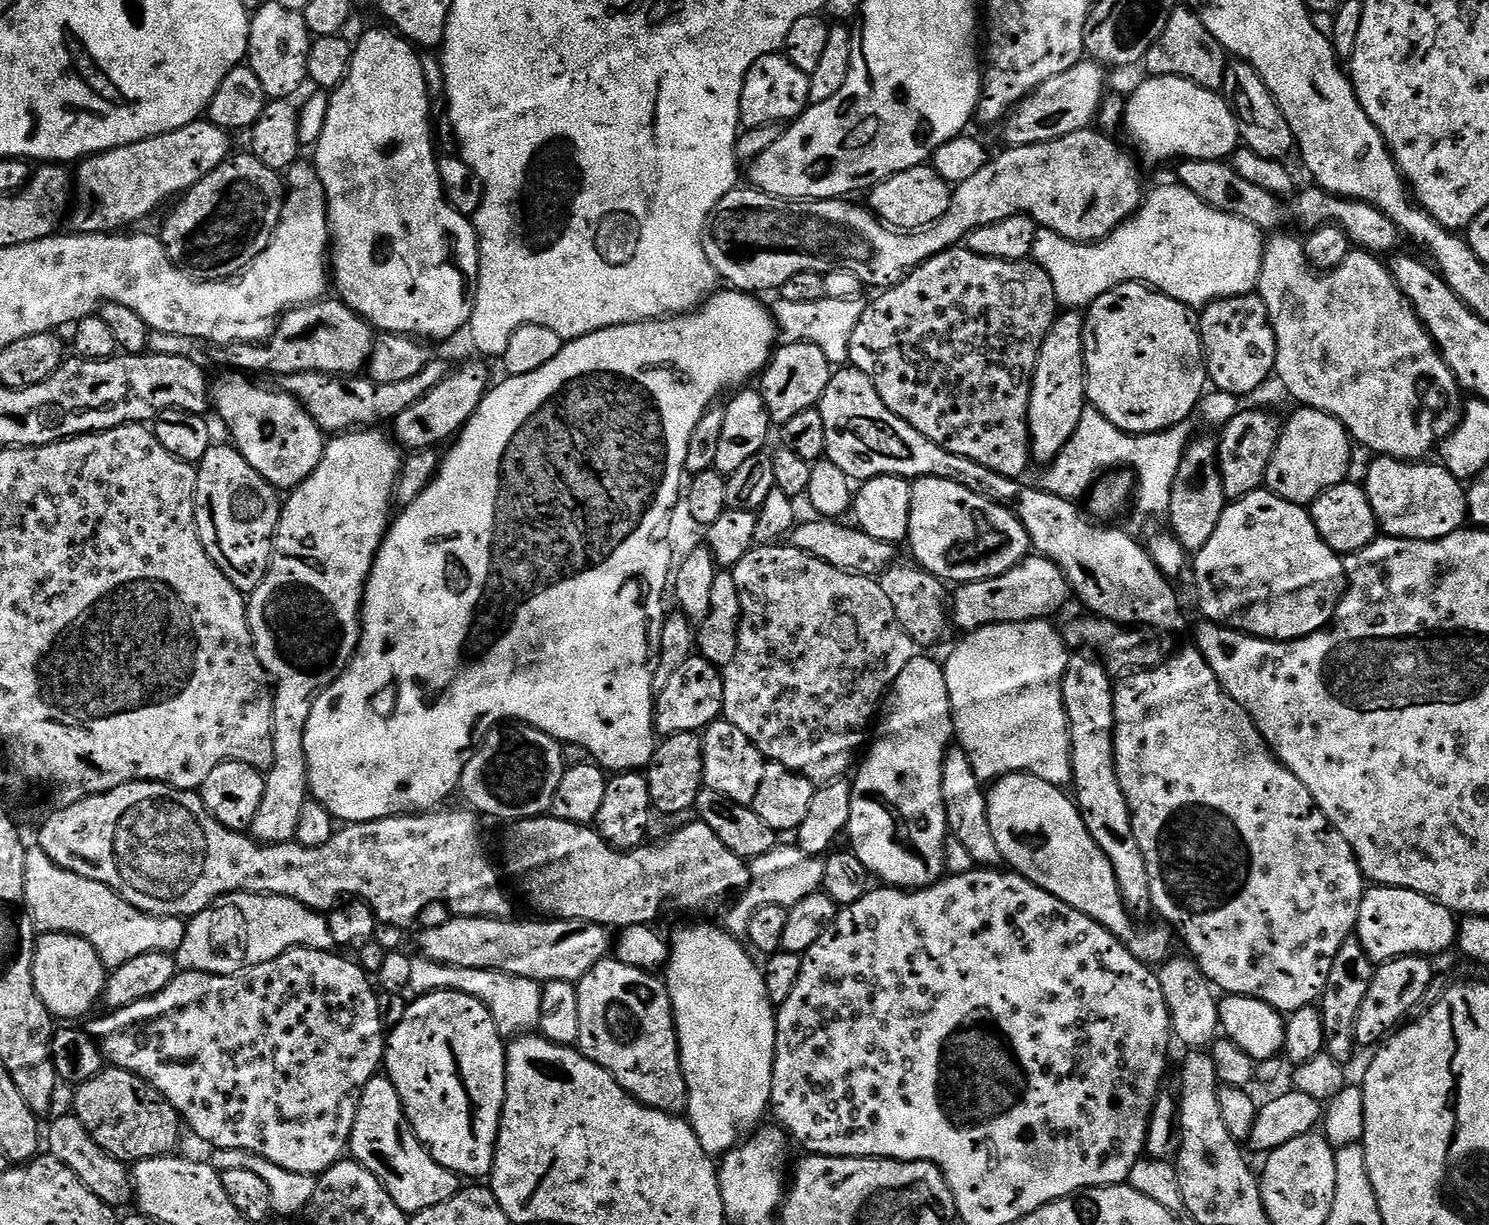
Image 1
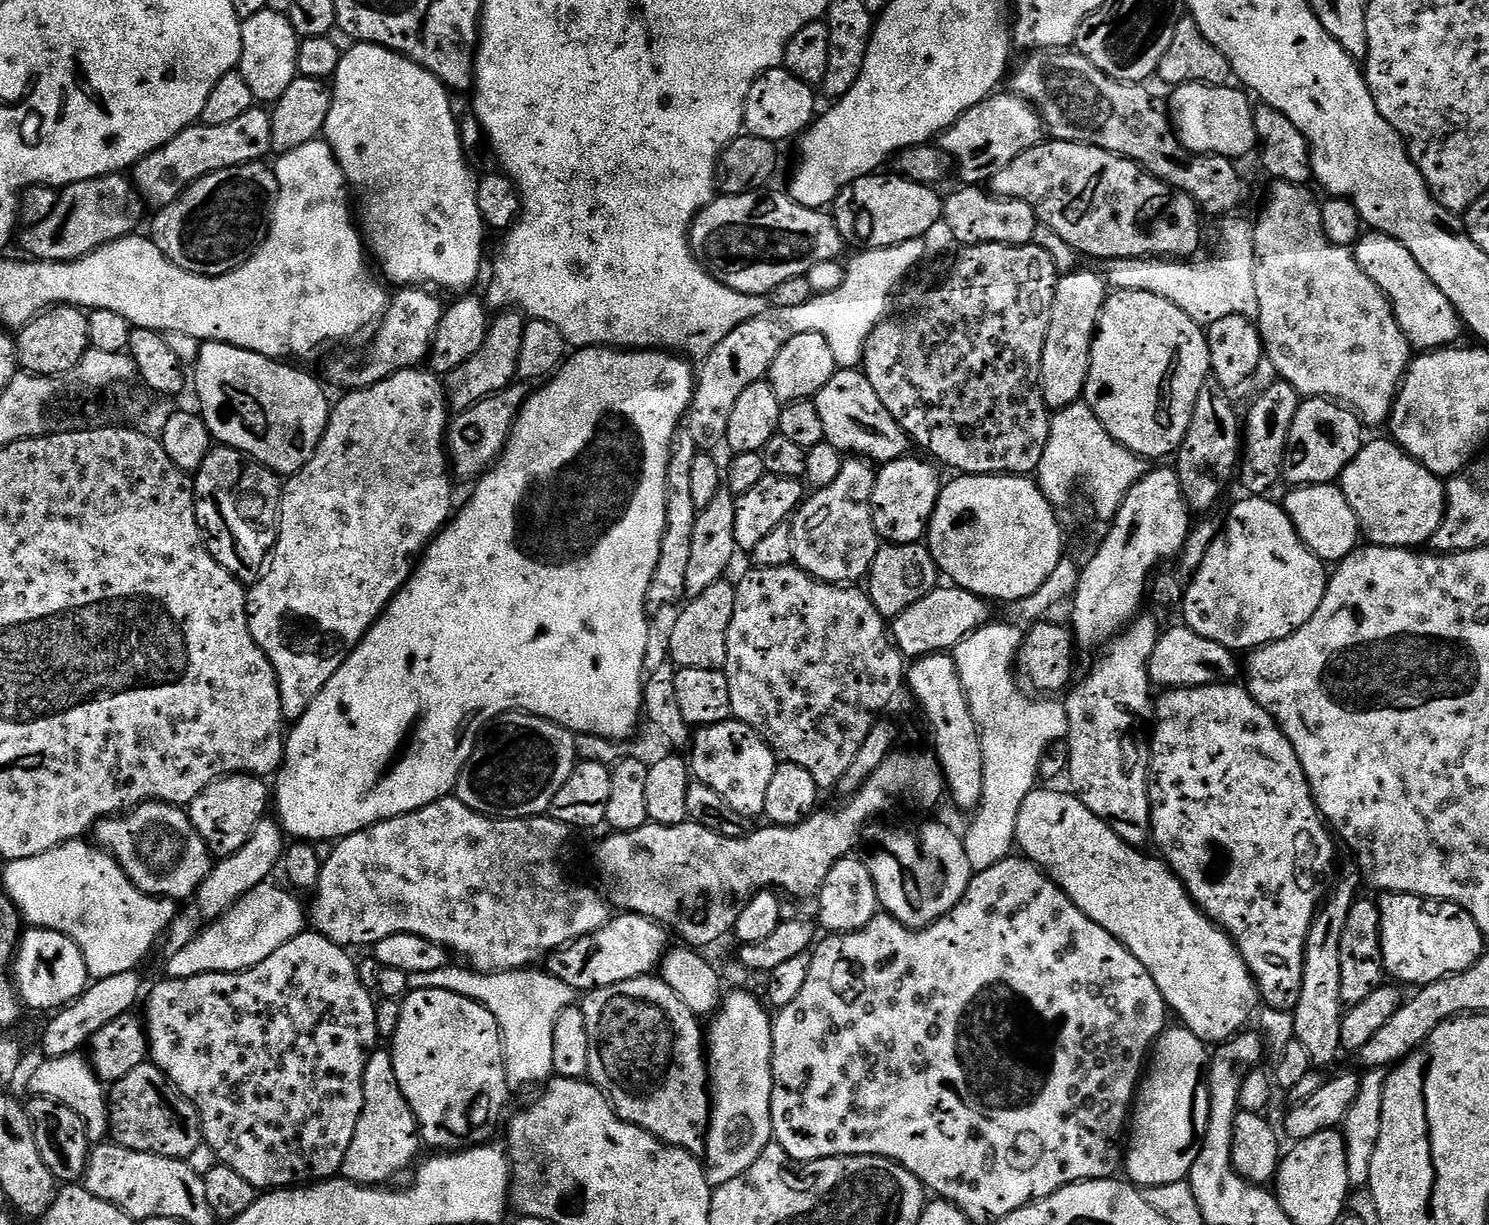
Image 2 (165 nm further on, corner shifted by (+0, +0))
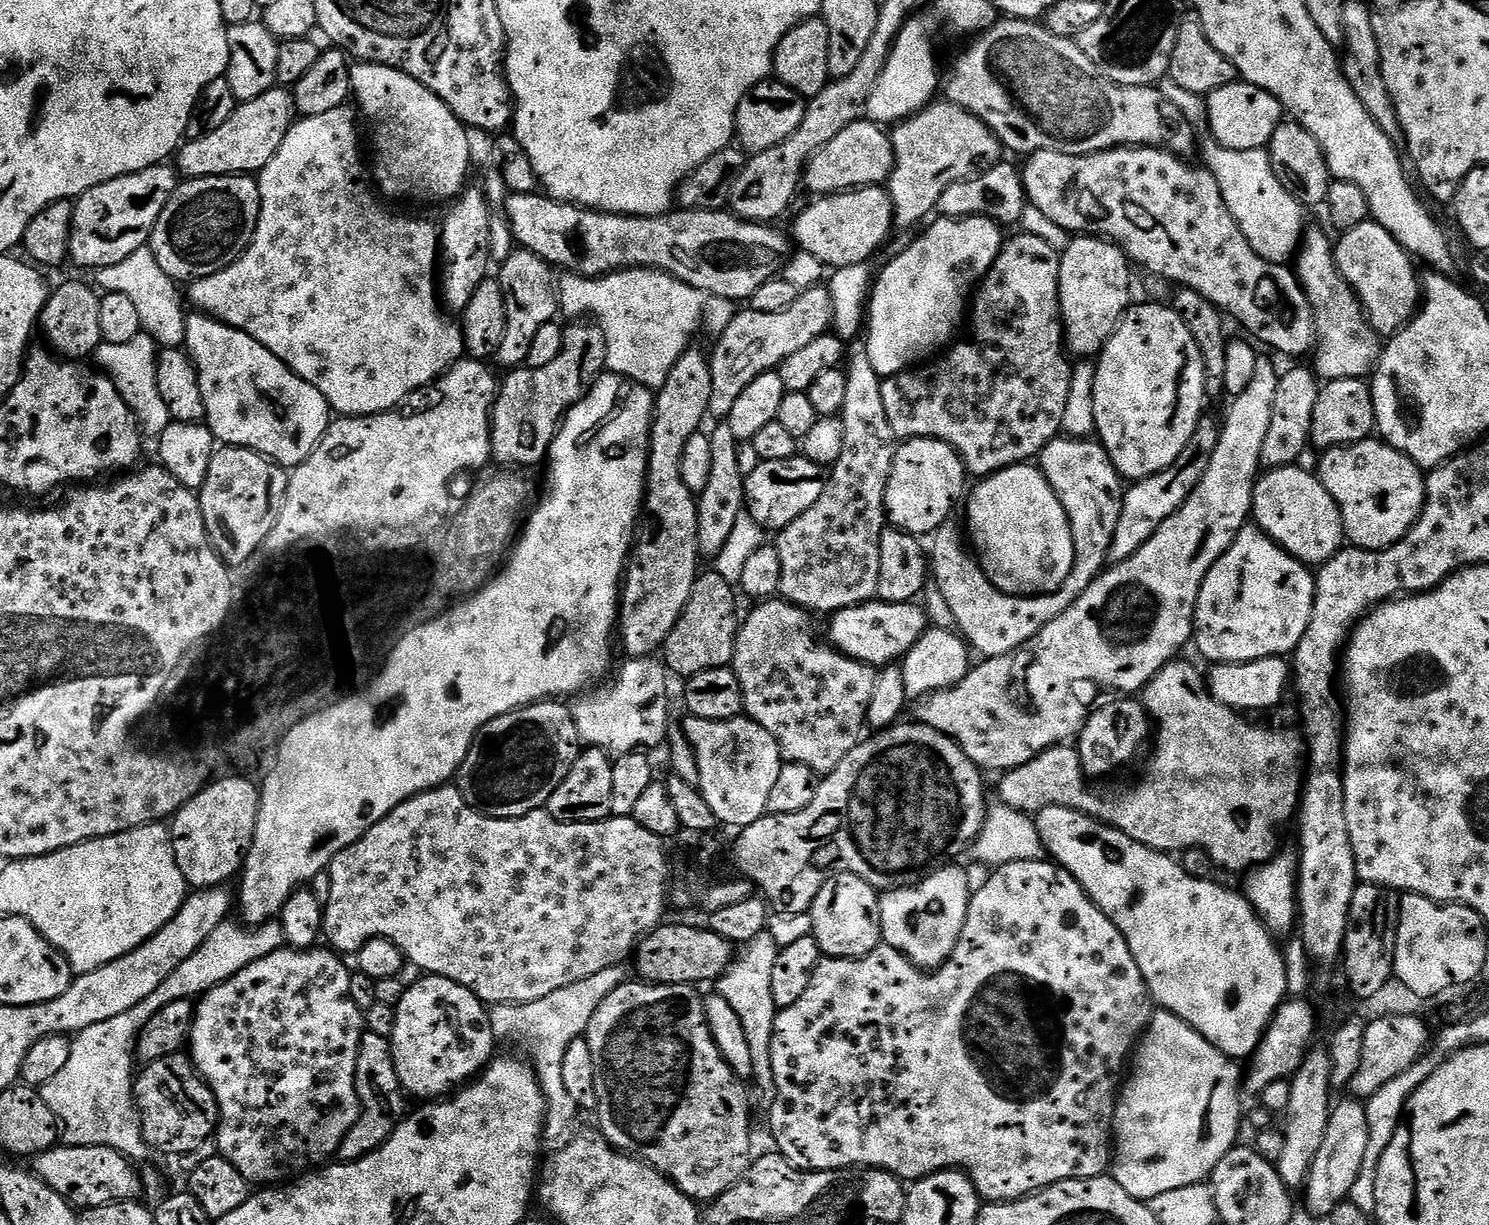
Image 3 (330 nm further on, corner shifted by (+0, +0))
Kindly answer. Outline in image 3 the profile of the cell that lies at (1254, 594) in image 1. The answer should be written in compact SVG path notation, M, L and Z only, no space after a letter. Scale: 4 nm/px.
M1245 526L1234 538L1222 558L1206 574L1196 603L1196 627L1194 648L1212 664L1226 662L1254 662L1271 656L1287 657L1295 653L1306 626L1310 626L1310 614L1314 610L1316 577L1313 569L1292 555L1255 526Z

